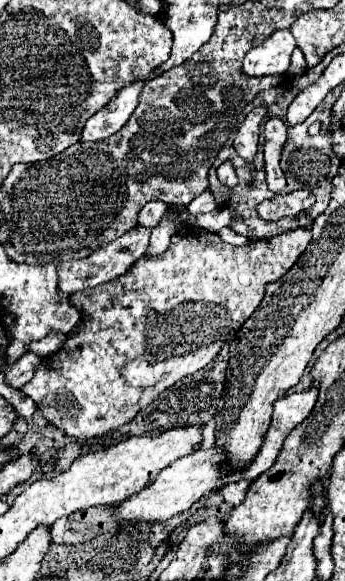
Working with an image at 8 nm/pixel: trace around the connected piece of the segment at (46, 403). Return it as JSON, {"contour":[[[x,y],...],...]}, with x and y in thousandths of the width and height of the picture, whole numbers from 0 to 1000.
{"contour":[[[536,389],[513,396],[472,437],[409,444],[368,472],[206,509],[235,540],[252,544],[252,554],[223,575],[194,578],[171,606],[125,620],[96,654],[61,671],[101,688],[113,709],[148,730],[212,754],[281,754],[368,730],[513,654],[594,633],[641,596],[681,582],[699,558],[757,523],[768,492],[809,482],[861,451],[896,413],[901,399],[861,392],[791,410],[722,413],[710,423],[670,423],[635,403],[583,392]]]}

